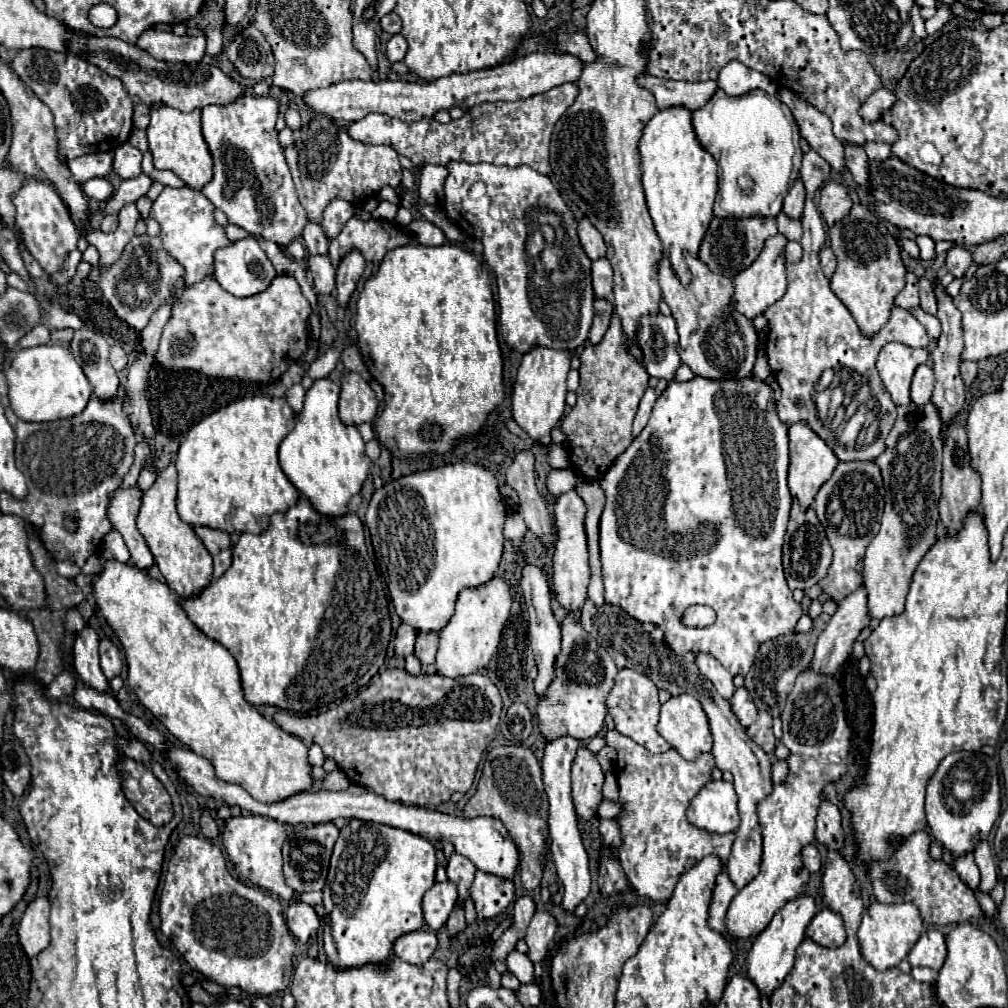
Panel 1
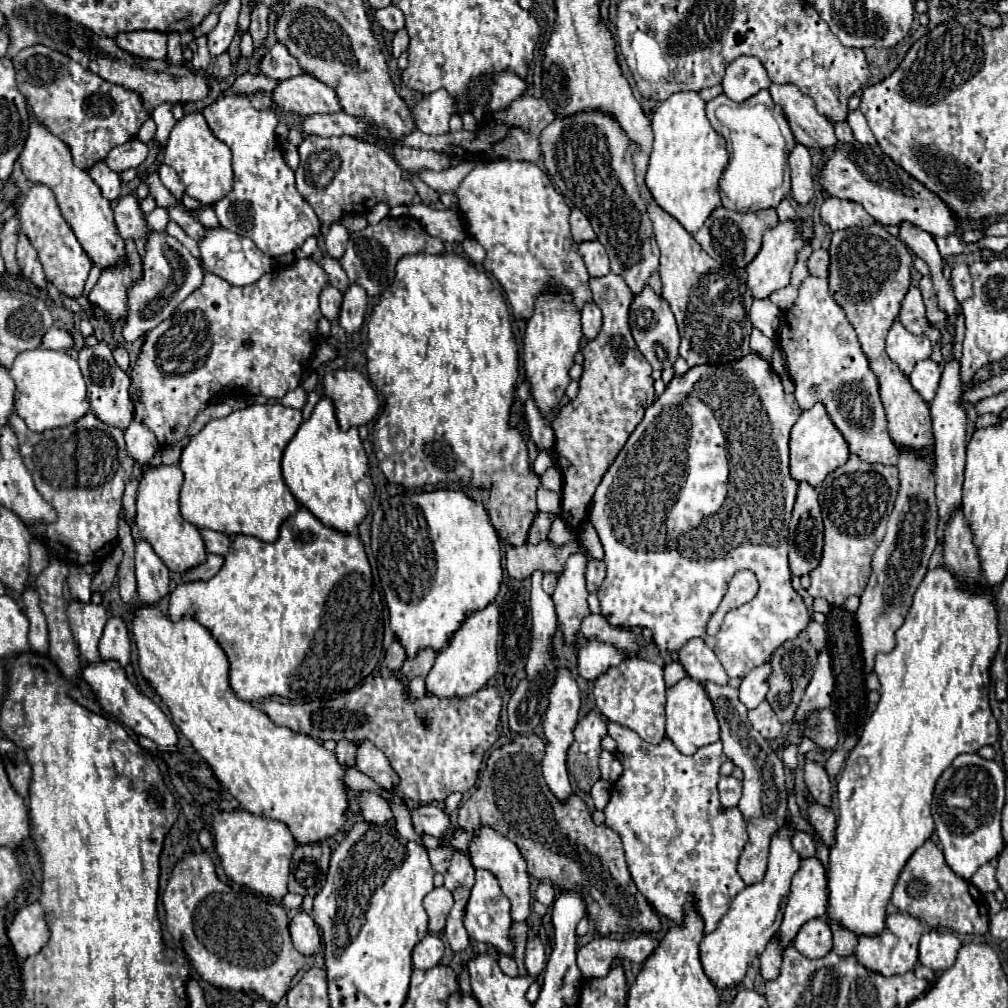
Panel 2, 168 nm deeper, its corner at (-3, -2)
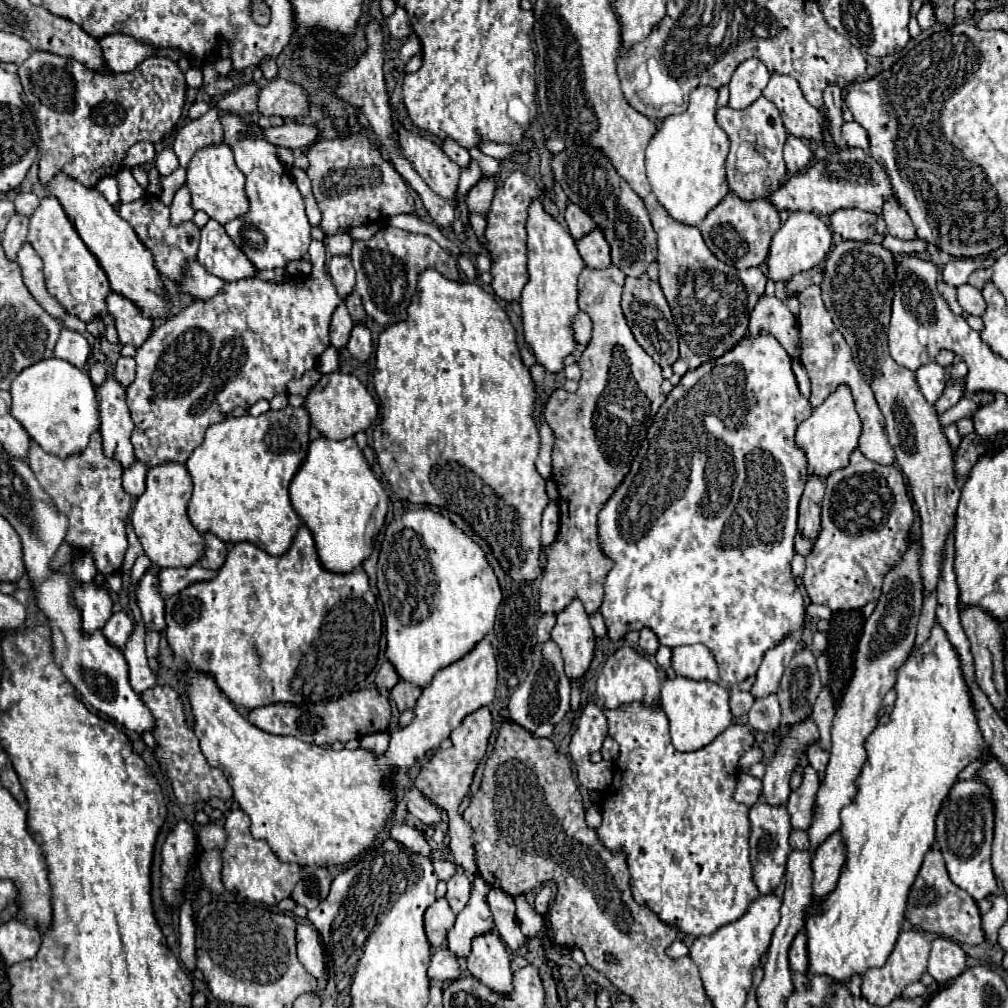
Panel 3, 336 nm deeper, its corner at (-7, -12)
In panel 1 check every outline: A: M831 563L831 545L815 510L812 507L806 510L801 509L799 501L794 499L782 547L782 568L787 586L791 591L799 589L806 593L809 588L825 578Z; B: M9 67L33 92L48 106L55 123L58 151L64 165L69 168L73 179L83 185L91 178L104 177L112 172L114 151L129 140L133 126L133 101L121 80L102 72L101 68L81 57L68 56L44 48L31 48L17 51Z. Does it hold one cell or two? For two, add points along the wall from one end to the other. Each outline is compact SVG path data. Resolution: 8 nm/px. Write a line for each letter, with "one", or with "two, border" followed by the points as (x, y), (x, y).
A: one
B: two, border (112, 152), (110, 150), (89, 152), (75, 158), (63, 160)

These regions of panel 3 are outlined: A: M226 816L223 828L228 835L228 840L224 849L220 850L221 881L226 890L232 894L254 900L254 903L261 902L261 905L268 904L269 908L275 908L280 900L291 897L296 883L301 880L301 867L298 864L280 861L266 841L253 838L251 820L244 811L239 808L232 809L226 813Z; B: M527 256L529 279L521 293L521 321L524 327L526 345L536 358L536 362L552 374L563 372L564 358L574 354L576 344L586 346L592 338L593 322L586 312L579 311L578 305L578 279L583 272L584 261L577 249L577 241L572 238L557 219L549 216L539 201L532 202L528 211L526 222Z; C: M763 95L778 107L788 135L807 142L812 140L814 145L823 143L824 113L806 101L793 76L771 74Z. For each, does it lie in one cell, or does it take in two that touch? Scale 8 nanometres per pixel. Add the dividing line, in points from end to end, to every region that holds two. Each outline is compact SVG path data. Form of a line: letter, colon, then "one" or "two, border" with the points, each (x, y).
A: one
B: two, border (579, 311), (572, 319), (573, 336), (577, 343)
C: one

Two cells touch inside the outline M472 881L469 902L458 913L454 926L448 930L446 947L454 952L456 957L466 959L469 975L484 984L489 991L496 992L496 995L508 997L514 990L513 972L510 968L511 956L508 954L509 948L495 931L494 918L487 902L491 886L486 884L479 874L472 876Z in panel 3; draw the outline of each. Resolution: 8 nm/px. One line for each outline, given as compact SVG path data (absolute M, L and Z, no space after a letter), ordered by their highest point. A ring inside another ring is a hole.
M479 874L472 876L472 881L469 902L458 913L454 926L447 934L446 947L459 958L467 958L472 942L478 936L495 931L494 918L487 902L491 886Z
M493 931L474 939L471 952L465 958L469 975L484 984L489 991L505 997L511 996L514 990L508 949Z

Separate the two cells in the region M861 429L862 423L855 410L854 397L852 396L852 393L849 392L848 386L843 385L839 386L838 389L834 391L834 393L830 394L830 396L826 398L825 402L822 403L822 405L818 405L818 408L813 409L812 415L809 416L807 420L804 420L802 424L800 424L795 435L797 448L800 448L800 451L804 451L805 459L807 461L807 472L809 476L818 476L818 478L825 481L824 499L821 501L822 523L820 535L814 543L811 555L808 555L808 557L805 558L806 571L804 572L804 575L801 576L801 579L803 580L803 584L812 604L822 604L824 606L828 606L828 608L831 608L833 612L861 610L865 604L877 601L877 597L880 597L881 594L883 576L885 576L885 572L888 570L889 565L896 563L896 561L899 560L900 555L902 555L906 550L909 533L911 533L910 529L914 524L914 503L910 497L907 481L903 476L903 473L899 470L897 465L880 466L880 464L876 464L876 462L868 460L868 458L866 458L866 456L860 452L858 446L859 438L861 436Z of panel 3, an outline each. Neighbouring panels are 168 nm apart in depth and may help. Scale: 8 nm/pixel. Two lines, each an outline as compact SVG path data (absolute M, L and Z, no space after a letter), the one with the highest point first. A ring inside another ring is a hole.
M846 385L839 386L826 398L822 405L813 409L812 415L797 428L795 442L800 451L804 451L809 476L826 479L832 472L846 468L849 459L858 449L862 423L855 410L854 397Z
M860 449L852 452L846 468L832 472L824 481L820 535L814 543L811 555L805 558L806 571L801 579L813 605L828 606L833 612L861 610L865 604L877 601L885 572L906 550L910 529L914 524L914 503L899 467L880 466L868 460Z

